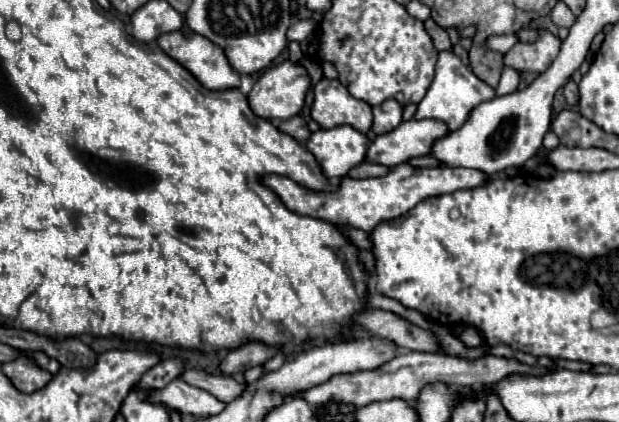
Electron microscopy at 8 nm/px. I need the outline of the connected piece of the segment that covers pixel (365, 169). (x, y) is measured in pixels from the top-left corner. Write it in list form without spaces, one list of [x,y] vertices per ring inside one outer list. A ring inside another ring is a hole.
[[[363,161],[363,163],[359,163],[357,167],[353,167],[353,169],[349,171],[349,177],[355,177],[355,179],[367,179],[367,177],[383,177],[383,175],[387,175],[387,171],[389,171],[389,167],[385,167],[385,165]]]

